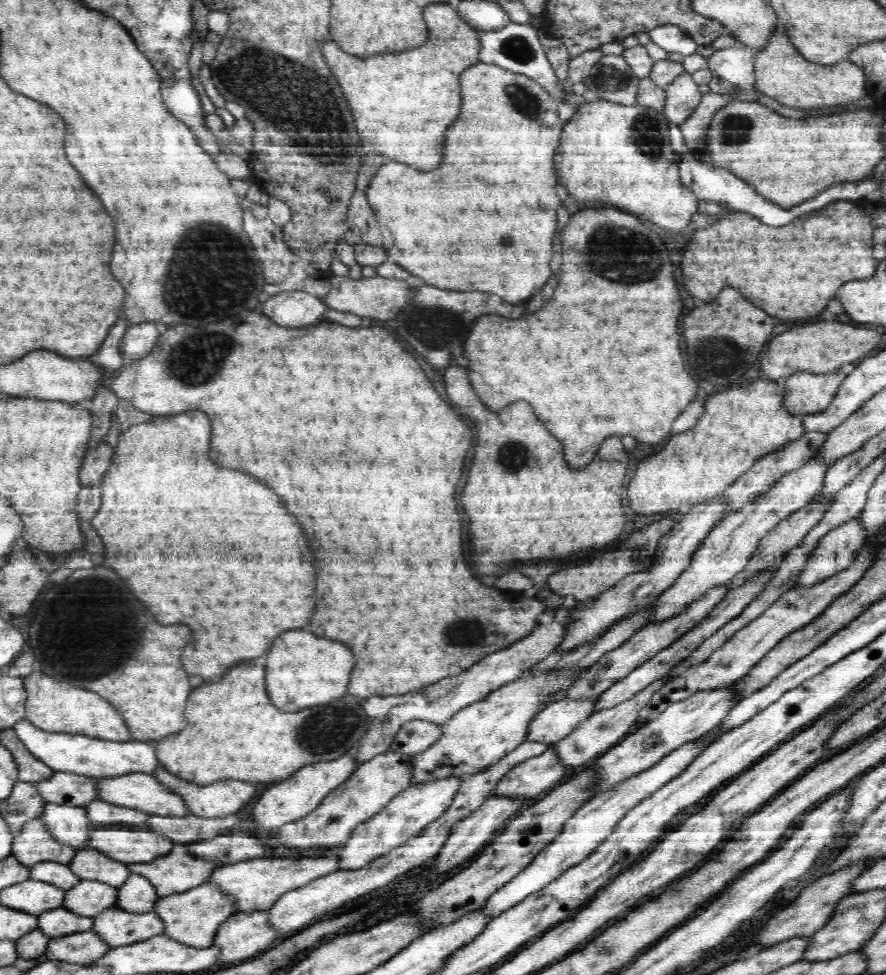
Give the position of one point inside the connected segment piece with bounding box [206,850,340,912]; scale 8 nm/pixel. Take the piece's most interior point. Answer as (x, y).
(258, 883)

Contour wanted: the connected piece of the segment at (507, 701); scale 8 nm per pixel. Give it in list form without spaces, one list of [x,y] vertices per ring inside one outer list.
[[[529,668],[523,669],[515,680],[508,681],[502,685],[502,688],[490,692],[484,700],[470,704],[447,720],[440,739],[427,750],[415,755],[414,778],[410,780],[410,785],[422,784],[430,780],[434,782],[438,778],[450,776],[464,779],[489,770],[517,746],[523,744],[529,724],[536,718],[538,712],[554,699],[561,698],[561,695],[588,670],[590,668],[584,668],[578,674],[573,672],[531,674]]]

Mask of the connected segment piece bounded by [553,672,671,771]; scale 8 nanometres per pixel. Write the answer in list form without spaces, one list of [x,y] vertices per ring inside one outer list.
[[[666,672],[664,676],[660,676],[658,680],[654,680],[650,686],[646,686],[640,692],[636,692],[632,698],[620,702],[618,706],[602,710],[602,712],[596,712],[596,714],[590,714],[566,738],[553,744],[554,753],[558,755],[558,761],[564,764],[564,767],[570,771],[590,760],[594,760],[594,758],[599,759],[606,752],[609,752],[614,744],[622,741],[623,737],[628,735],[632,728],[636,726],[640,710],[650,702],[652,695],[660,687],[666,685],[670,673]]]

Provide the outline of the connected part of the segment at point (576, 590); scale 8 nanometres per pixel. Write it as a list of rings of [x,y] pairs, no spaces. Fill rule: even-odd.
[[[660,520],[648,528],[644,527],[642,532],[632,534],[626,542],[620,544],[618,550],[614,552],[598,552],[586,566],[576,566],[568,568],[562,572],[556,572],[548,578],[548,591],[555,592],[558,596],[574,596],[576,601],[587,601],[588,597],[597,597],[599,594],[610,590],[618,581],[626,578],[629,574],[634,574],[640,569],[646,569],[651,565],[655,549],[658,548],[658,540],[664,537],[675,522],[672,520]],[[594,564],[594,566],[590,566]]]

